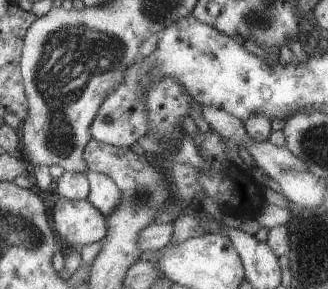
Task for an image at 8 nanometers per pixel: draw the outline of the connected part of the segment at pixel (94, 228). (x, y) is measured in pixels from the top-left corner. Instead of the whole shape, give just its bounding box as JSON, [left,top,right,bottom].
[51,197,106,249]

